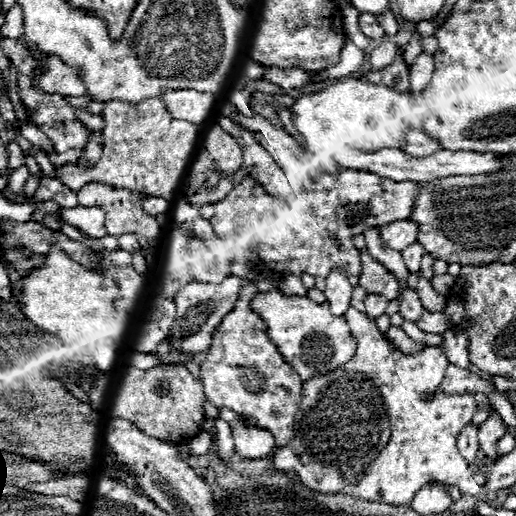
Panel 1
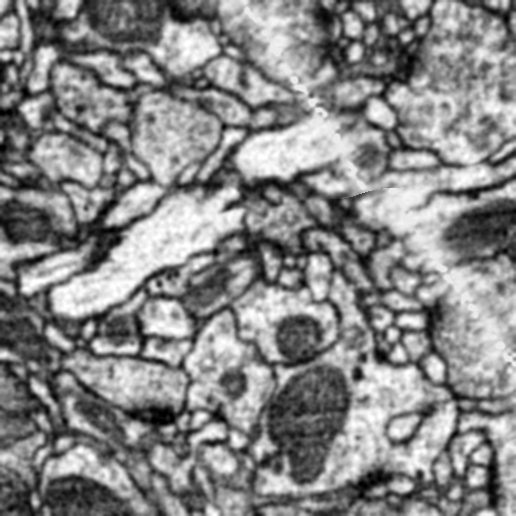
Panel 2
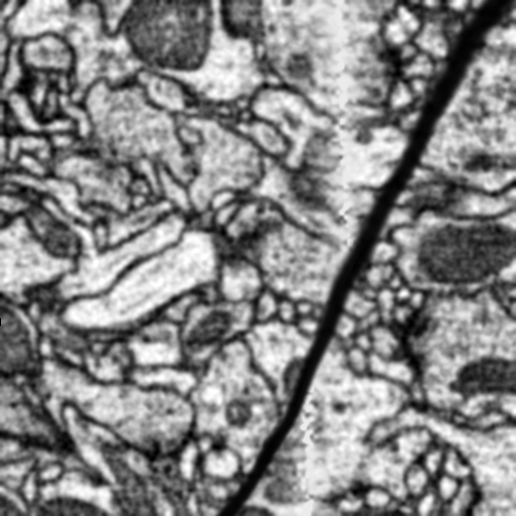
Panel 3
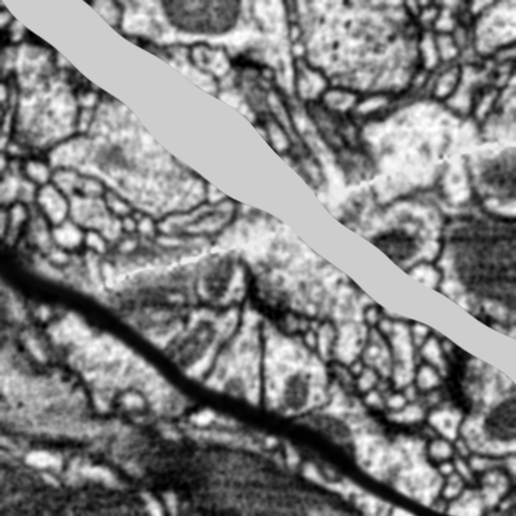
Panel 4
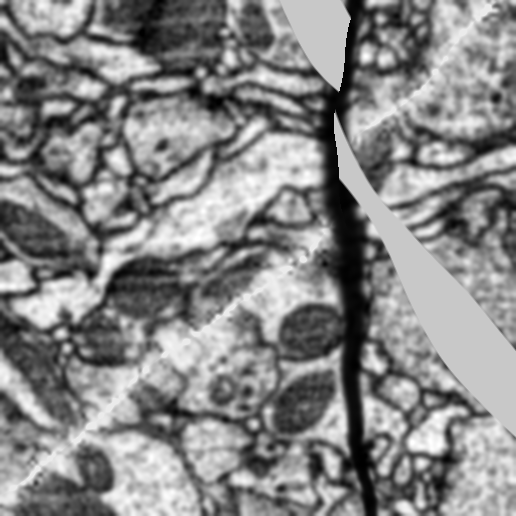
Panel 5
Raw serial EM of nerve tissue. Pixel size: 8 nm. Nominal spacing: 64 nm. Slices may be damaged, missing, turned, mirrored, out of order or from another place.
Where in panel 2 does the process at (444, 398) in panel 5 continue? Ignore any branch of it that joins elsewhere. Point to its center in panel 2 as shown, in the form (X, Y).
(486, 406)

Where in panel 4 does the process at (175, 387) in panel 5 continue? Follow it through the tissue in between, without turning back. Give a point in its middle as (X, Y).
(113, 360)

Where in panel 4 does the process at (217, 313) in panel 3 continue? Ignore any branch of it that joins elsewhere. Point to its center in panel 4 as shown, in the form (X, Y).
(194, 352)

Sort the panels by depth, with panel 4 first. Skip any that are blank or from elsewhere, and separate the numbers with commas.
4, 1, 3, 2, 5

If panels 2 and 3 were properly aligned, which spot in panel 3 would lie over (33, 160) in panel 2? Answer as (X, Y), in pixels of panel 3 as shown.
(68, 175)

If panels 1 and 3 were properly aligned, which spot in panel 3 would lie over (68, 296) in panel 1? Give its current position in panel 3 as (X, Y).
(31, 270)

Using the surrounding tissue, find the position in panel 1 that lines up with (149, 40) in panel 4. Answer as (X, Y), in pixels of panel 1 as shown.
(127, 96)

